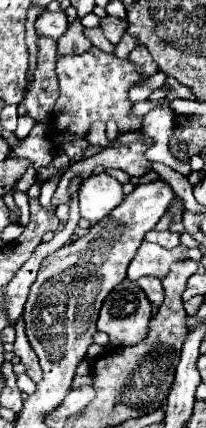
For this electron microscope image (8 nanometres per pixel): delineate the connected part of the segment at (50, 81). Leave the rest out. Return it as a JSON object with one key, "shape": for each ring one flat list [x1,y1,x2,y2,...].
{"shape":[[39,39,37,45,37,69,33,73,27,97,23,99,23,103,19,103,19,115,31,115,35,121,45,121,57,101,57,43,53,39]]}

